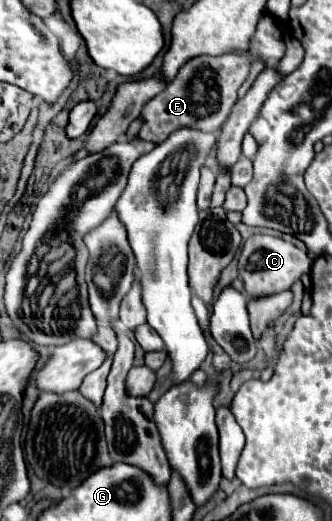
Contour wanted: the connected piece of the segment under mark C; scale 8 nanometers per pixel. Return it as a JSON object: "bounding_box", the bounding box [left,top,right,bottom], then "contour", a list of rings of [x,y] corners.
{"bounding_box":[239,235,313,297],"contour":[[[253,235],[245,241],[241,255],[239,255],[239,269],[243,277],[243,287],[249,297],[263,297],[287,291],[301,275],[311,271],[313,261],[307,257],[305,251],[297,249],[293,243],[271,235]]]}

